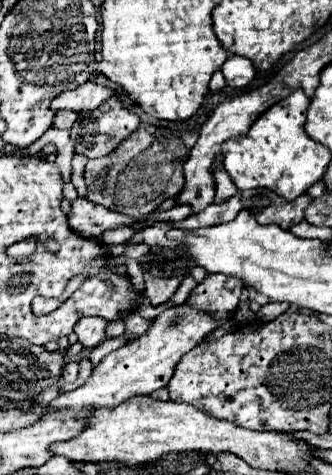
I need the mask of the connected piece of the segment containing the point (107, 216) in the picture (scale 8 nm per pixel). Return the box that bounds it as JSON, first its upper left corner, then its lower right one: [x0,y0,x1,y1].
[67,198,135,238]

